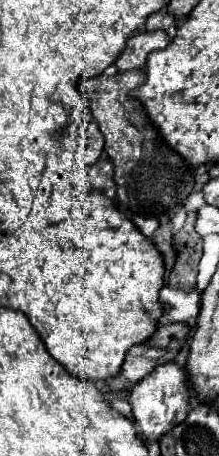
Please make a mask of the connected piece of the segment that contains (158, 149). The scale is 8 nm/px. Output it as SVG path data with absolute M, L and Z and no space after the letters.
M139 31L129 41L121 57L115 61L119 71L113 77L93 77L81 81L81 91L89 101L93 121L97 123L99 131L105 137L105 153L109 155L111 163L115 165L115 185L117 185L117 205L129 215L141 217L155 217L159 223L169 221L181 207L187 195L193 193L195 187L195 171L179 153L175 153L161 137L159 129L147 117L145 105L129 95L139 85L145 83L143 71L131 69L145 69L147 55L157 49L165 49L171 43L165 31Z

